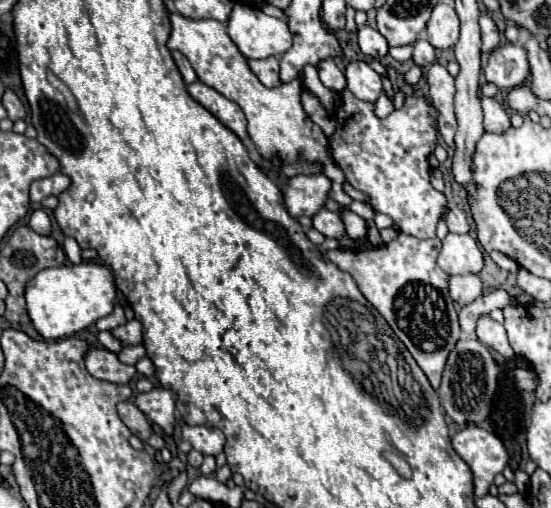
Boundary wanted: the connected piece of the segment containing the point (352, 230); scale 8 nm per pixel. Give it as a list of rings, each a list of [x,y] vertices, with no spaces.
[[[345,213],[345,225],[347,225],[347,235],[353,237],[353,239],[359,239],[359,237],[365,237],[367,235],[367,229],[365,229],[365,219],[355,215],[355,213]]]

